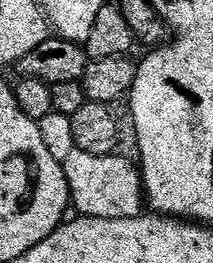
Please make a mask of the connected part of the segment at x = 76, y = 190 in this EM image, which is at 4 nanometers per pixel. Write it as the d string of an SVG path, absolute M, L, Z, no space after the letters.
M73 149L63 162L69 200L74 210L82 217L95 219L131 219L140 217L146 204L145 186L141 183L141 170L136 164L124 161L121 155L96 157Z

